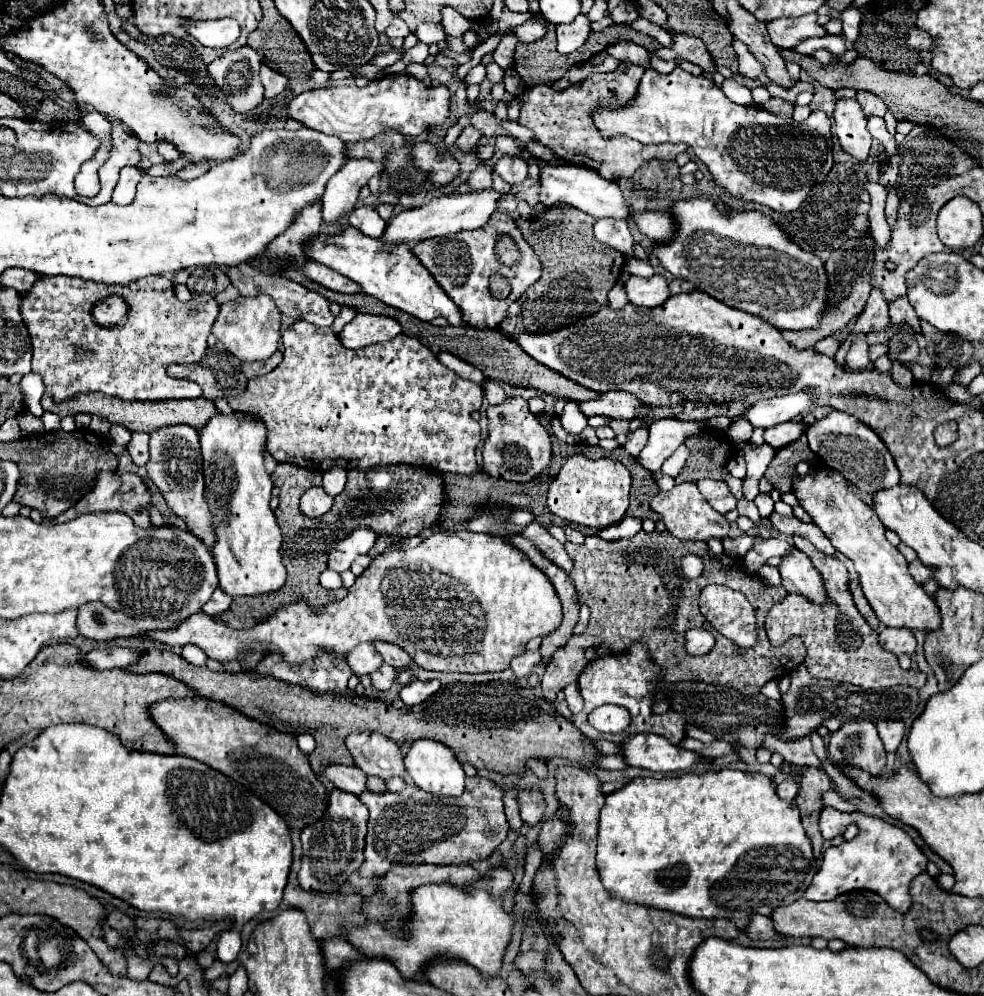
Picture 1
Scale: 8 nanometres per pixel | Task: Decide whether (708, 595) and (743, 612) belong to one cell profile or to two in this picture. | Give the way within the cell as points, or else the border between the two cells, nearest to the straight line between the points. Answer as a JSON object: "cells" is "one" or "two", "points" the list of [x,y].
{"cells":"one","points":[[722,593],[742,603]]}

